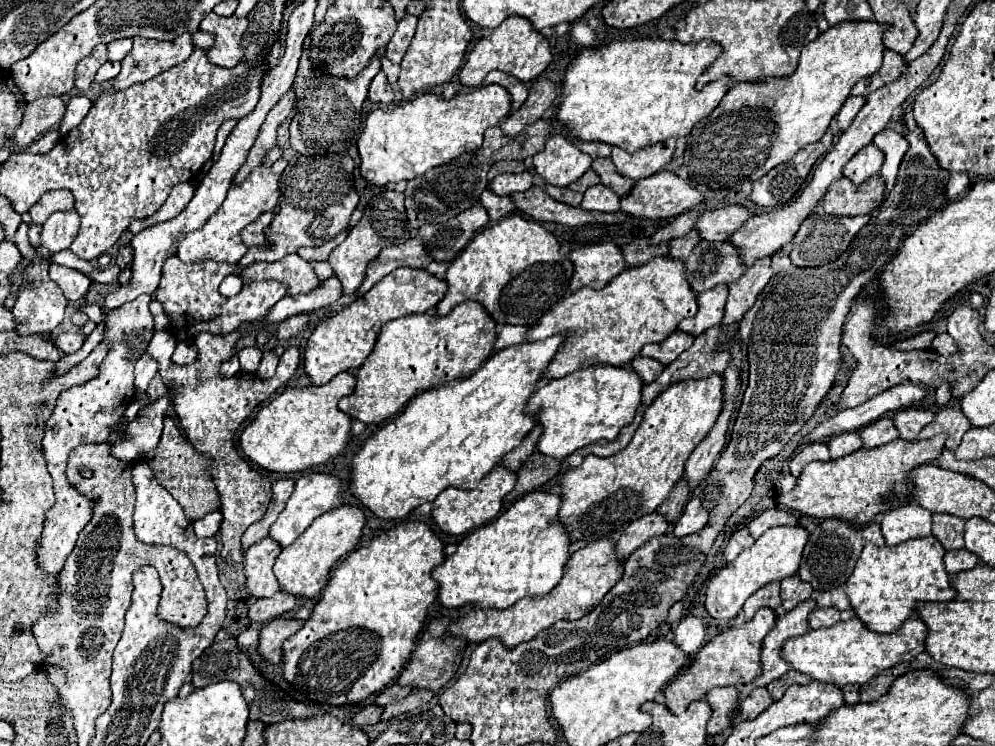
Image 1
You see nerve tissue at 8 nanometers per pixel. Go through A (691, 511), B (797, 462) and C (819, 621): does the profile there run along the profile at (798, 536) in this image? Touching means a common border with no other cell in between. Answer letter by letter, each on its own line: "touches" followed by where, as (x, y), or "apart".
A: apart
B: apart
C: apart

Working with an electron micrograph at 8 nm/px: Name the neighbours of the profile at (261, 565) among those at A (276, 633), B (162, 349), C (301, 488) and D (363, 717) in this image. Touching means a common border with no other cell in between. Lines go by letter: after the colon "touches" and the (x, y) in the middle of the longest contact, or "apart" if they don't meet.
A: apart
B: touches (243, 557)
C: touches (276, 541)
D: apart

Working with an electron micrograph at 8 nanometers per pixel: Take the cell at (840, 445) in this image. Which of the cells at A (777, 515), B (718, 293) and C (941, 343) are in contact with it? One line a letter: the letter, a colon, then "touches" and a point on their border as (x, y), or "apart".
A: apart
B: apart
C: apart

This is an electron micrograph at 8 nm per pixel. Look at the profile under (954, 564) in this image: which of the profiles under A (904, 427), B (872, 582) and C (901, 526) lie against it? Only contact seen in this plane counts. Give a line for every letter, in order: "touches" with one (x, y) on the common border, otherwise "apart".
A: apart
B: touches (944, 565)
C: apart

